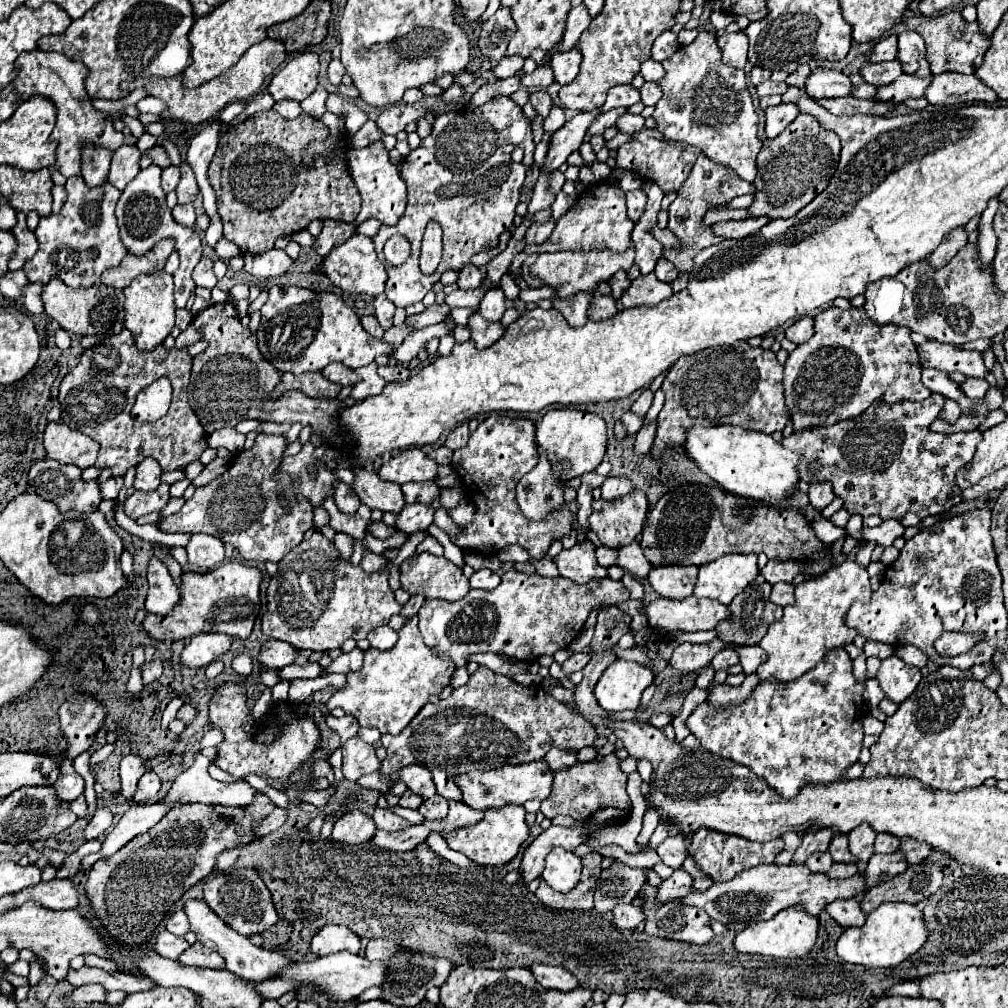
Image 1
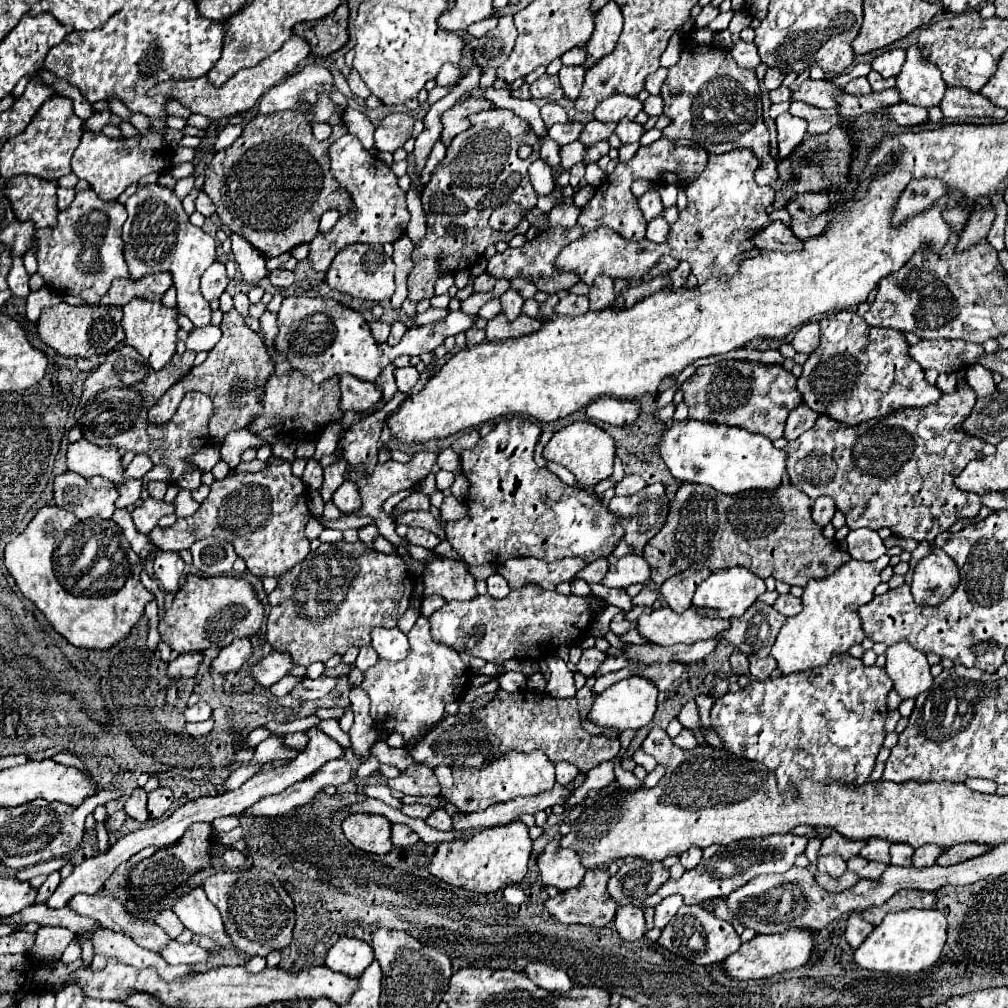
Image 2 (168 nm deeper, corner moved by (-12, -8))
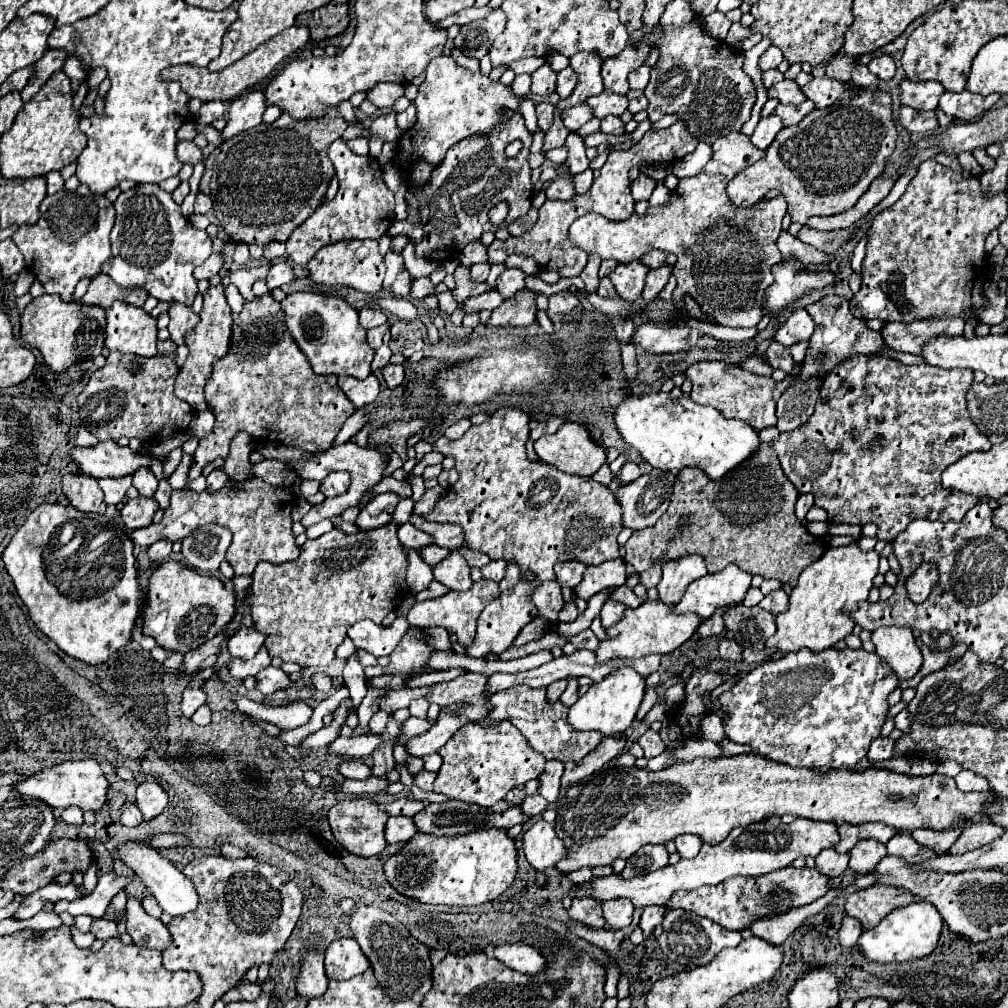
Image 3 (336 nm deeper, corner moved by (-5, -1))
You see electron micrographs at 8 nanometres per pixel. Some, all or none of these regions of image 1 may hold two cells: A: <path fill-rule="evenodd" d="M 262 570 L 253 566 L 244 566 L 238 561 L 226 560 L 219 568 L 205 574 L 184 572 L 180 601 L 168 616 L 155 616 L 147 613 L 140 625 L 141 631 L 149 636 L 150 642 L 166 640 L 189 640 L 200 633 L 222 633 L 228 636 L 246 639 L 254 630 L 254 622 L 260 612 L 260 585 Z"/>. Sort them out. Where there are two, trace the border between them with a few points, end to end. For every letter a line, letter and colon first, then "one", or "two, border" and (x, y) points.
A: one

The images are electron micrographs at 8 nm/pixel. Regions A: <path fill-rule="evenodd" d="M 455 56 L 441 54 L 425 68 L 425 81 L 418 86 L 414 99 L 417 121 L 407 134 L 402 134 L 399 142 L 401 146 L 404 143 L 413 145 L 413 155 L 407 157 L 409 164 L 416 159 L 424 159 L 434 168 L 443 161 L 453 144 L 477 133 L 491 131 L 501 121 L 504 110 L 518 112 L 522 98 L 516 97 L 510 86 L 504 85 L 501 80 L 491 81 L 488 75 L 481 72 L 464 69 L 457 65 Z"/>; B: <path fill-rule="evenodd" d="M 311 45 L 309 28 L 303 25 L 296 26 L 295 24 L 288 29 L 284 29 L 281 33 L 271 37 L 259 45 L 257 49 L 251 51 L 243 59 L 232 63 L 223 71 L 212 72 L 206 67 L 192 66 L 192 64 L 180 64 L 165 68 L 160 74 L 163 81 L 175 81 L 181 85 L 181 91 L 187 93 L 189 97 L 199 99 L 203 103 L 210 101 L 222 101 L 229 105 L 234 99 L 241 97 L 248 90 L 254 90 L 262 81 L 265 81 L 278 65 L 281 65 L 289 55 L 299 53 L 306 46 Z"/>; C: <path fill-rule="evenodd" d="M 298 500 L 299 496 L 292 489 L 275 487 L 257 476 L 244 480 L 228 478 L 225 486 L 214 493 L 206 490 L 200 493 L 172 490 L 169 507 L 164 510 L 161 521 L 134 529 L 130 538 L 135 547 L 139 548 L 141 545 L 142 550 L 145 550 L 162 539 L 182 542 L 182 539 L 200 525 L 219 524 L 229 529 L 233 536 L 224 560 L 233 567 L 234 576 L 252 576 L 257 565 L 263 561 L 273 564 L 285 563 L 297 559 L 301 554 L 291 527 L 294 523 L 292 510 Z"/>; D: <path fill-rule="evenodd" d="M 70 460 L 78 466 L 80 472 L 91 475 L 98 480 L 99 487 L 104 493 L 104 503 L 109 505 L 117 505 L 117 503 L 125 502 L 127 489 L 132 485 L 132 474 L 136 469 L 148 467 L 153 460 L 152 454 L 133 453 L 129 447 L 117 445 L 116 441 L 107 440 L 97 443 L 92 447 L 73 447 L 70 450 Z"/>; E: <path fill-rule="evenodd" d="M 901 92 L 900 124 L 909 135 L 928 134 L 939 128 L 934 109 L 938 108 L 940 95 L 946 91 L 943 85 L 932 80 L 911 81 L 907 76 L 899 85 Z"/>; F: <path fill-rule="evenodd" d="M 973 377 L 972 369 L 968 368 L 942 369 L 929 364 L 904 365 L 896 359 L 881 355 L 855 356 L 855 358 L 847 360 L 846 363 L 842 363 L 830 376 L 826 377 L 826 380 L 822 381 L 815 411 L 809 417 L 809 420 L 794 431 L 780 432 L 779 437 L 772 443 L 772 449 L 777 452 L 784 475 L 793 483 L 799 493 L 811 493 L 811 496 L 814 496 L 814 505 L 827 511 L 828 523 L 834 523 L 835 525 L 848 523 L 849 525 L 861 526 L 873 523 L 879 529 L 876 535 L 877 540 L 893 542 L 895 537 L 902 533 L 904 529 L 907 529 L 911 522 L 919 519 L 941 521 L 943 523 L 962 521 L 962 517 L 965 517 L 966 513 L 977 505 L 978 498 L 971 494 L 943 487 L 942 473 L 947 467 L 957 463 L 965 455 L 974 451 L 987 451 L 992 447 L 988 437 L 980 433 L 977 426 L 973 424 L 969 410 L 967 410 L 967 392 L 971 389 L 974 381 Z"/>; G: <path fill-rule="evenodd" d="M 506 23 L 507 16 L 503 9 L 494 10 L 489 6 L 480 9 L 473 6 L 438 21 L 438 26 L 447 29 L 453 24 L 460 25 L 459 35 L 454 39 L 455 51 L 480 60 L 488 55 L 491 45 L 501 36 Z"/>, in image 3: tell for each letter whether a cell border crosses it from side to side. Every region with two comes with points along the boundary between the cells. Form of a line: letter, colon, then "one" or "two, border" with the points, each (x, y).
A: one
B: one
C: one
D: two, border (131, 475), (124, 474), (117, 477), (97, 479)
E: two, border (902, 105), (905, 104), (919, 110), (933, 111)
F: one
G: two, border (494, 10), (482, 18), (461, 26)

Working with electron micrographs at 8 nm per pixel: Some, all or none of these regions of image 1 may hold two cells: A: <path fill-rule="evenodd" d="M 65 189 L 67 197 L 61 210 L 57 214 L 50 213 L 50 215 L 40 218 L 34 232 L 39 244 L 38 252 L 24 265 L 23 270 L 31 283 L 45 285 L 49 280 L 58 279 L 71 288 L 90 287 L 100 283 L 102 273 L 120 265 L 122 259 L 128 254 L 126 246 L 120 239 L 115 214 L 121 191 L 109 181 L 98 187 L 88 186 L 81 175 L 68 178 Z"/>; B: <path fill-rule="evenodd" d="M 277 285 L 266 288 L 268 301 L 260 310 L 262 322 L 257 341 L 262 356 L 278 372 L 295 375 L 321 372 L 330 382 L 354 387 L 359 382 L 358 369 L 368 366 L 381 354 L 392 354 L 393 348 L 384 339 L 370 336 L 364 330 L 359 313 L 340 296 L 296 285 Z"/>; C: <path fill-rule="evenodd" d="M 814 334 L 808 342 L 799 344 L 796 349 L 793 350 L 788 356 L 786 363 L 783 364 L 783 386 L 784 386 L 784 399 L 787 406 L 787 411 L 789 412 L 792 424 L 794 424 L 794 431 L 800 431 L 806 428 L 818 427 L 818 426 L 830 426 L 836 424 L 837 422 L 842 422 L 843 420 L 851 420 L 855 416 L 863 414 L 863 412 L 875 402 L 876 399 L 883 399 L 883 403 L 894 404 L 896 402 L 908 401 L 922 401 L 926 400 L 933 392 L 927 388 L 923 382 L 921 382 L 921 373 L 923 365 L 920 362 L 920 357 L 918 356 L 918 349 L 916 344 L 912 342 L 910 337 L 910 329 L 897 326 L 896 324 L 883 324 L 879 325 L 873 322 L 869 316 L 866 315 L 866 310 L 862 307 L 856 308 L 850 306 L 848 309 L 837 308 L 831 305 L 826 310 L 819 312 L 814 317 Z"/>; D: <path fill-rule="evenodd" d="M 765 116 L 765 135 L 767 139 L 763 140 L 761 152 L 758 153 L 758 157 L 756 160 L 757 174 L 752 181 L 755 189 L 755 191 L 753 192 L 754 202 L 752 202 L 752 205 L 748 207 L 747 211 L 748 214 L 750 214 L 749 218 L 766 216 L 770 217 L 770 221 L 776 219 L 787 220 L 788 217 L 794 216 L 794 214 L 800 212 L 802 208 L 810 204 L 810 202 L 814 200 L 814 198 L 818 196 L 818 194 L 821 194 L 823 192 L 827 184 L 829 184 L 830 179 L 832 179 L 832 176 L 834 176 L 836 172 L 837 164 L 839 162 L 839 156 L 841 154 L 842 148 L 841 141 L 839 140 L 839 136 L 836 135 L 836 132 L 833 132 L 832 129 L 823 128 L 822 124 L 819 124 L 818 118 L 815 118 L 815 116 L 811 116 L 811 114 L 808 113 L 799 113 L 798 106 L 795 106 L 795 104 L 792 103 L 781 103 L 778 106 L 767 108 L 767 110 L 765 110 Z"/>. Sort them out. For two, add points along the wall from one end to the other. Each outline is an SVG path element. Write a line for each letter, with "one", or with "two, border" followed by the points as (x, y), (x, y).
A: one
B: two, border (321, 371), (332, 362), (343, 363), (356, 371)
C: one
D: two, border (798, 112), (791, 122), (774, 137), (767, 138)

